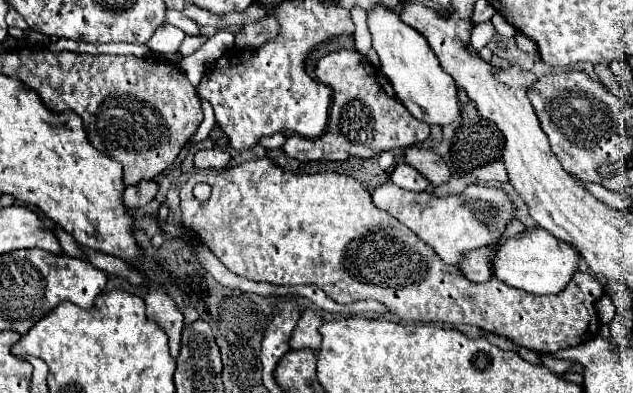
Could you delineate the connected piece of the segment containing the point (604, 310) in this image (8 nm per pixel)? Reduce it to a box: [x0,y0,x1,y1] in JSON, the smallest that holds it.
[596,295,616,323]

